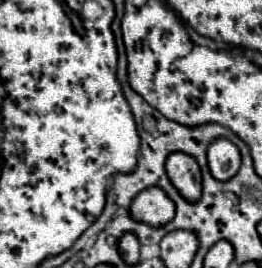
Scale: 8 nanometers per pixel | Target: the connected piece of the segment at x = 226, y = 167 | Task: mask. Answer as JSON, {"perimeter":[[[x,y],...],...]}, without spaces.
{"perimeter":[[[224,137],[212,141],[212,145],[208,147],[208,167],[210,167],[212,175],[220,181],[234,177],[240,167],[238,147]]]}

